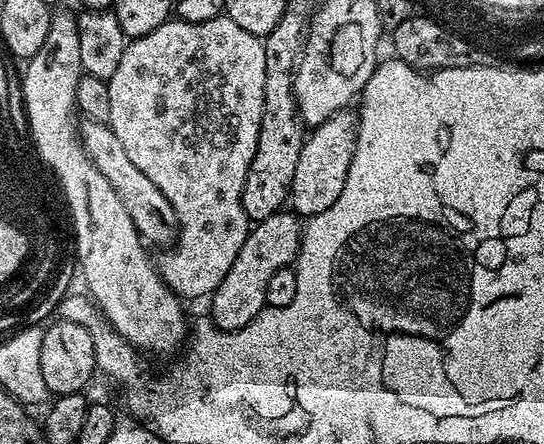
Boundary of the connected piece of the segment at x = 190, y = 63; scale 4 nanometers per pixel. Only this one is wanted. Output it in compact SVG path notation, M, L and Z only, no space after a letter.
M228 16L213 17L204 23L188 23L171 19L164 22L156 31L152 31L143 37L133 38L127 44L124 55L120 55L120 64L116 66L116 75L112 75L106 82L108 87L108 100L110 105L110 130L120 139L124 151L132 163L144 175L148 177L160 189L164 199L172 205L172 211L178 220L178 236L172 251L166 257L166 265L157 266L158 274L162 276L162 282L169 289L177 293L179 298L203 297L209 298L216 287L228 275L228 267L236 263L236 255L240 255L240 247L244 247L244 239L250 233L252 222L246 216L246 208L242 206L242 192L244 191L244 179L248 175L248 167L252 163L252 155L256 155L256 143L260 139L260 119L264 115L264 47L265 40L248 31L244 27L236 27Z

